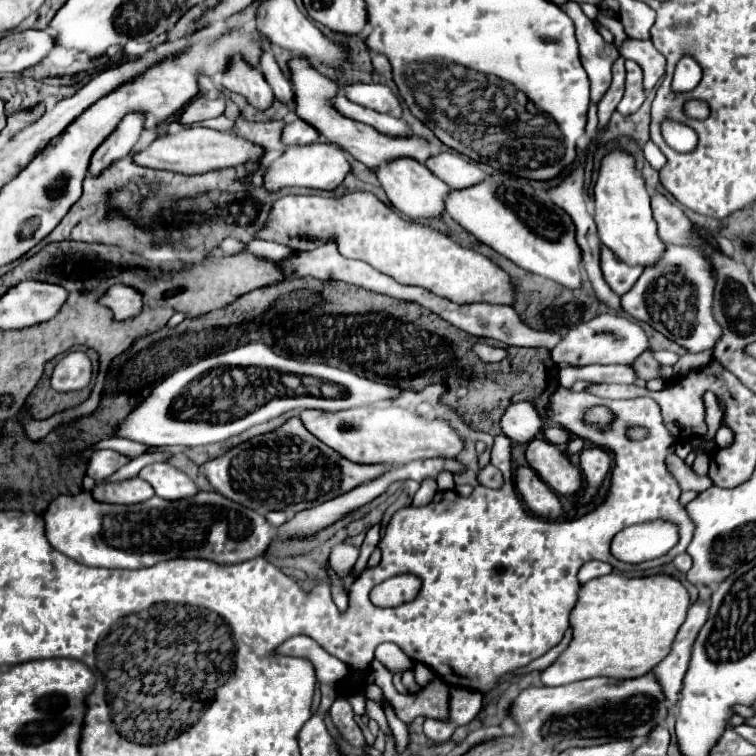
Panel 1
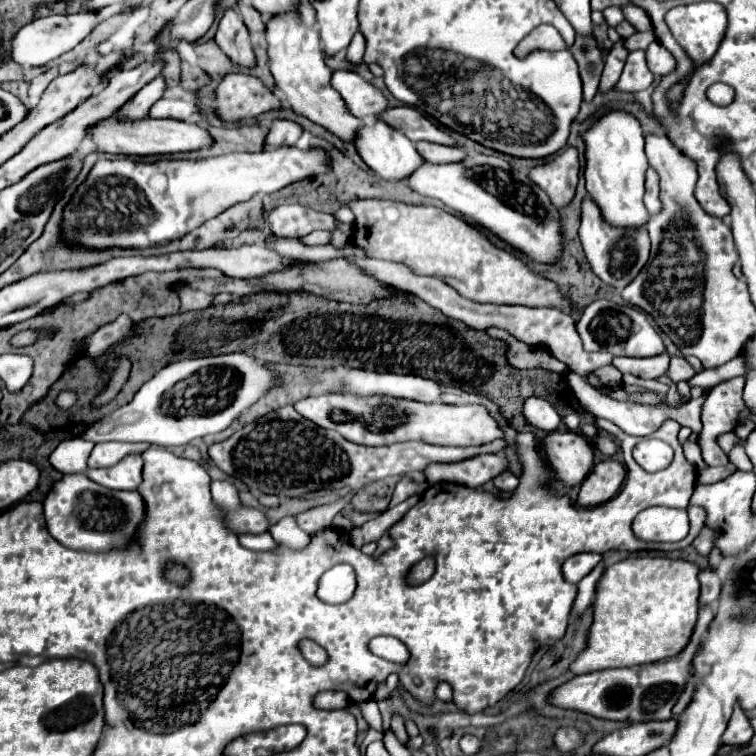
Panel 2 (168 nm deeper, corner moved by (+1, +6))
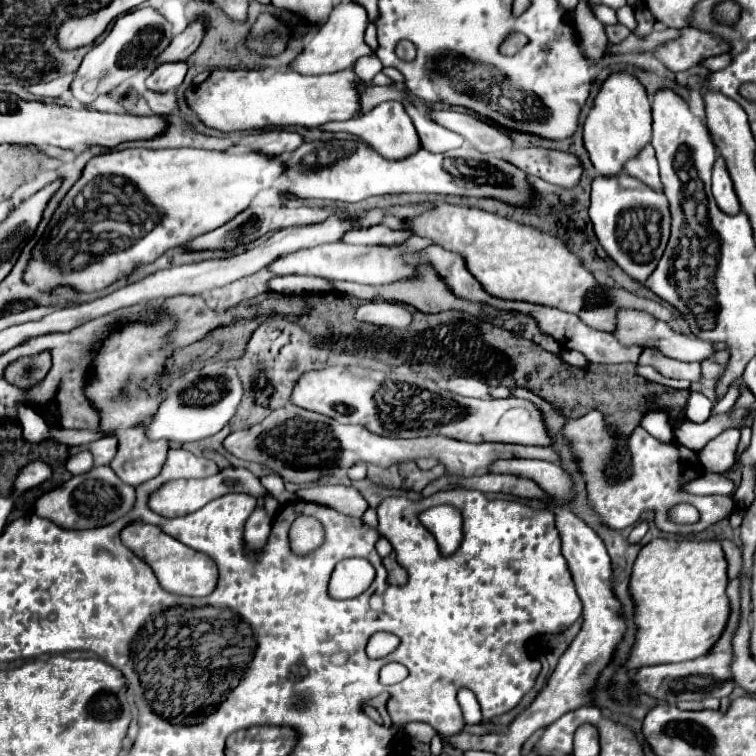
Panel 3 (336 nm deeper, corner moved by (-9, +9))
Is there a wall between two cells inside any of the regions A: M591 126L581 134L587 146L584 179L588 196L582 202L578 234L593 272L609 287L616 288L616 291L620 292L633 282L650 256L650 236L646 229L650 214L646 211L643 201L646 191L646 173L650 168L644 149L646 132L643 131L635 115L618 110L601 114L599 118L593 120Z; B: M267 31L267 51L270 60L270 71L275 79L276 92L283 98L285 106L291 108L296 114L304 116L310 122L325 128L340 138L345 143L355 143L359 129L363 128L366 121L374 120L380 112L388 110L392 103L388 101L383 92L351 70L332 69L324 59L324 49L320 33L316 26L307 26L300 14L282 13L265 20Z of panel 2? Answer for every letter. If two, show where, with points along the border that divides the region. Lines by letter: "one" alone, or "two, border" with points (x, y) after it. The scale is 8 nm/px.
A: two, border (588, 194), (590, 199), (599, 208), (600, 215), (608, 223), (621, 228), (645, 227)
B: two, border (333, 70), (330, 78), (332, 87), (340, 95), (353, 115), (366, 120)

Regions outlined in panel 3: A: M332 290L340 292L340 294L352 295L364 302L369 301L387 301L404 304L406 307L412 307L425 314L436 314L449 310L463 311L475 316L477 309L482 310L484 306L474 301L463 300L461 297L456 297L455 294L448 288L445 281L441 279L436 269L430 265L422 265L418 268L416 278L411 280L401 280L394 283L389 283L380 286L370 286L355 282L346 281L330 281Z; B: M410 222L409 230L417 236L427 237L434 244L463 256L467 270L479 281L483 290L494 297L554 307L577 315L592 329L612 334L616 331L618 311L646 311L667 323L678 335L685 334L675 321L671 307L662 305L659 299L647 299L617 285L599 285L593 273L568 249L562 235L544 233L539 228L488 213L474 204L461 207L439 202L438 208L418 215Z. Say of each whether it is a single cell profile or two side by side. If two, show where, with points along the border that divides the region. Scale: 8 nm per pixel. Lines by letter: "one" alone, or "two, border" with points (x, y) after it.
A: one
B: one

